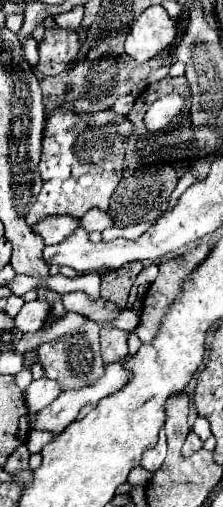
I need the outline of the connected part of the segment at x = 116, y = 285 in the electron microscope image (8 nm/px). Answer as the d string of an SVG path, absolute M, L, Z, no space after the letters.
M133 263L133 265L125 265L121 269L105 273L101 277L101 297L113 301L119 309L123 309L129 297L129 289L135 277L141 273L141 269L143 269L141 263Z

